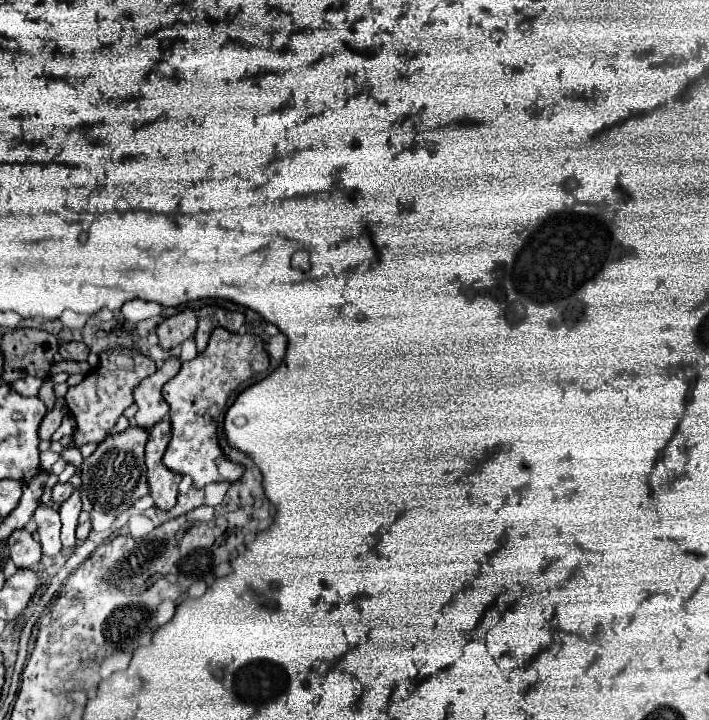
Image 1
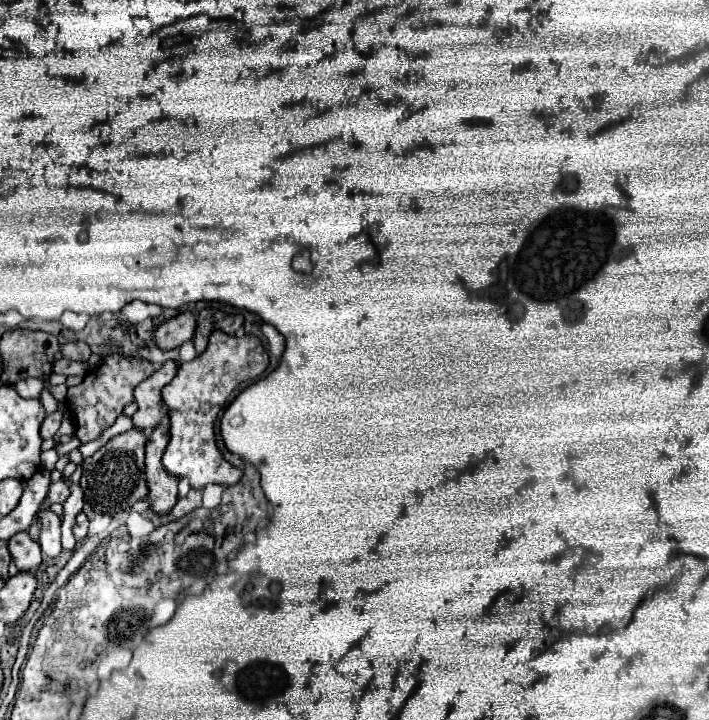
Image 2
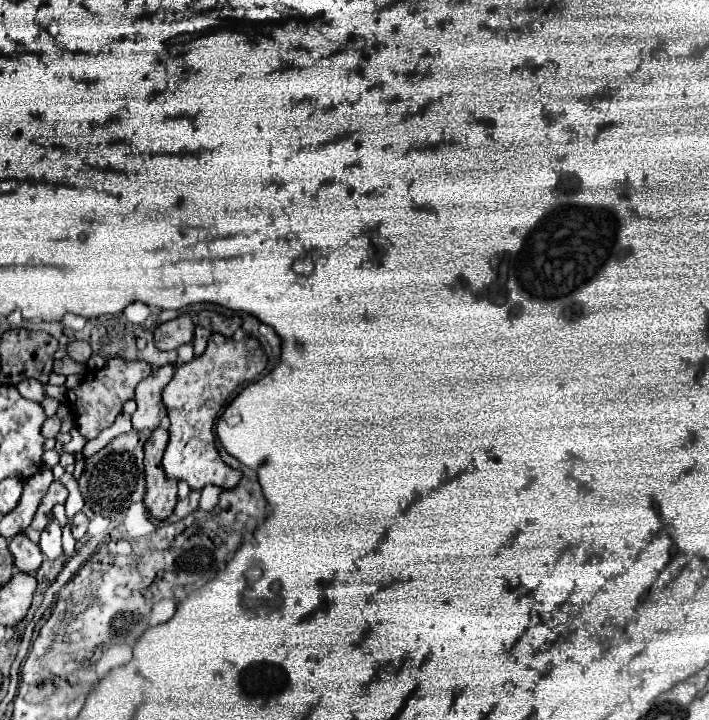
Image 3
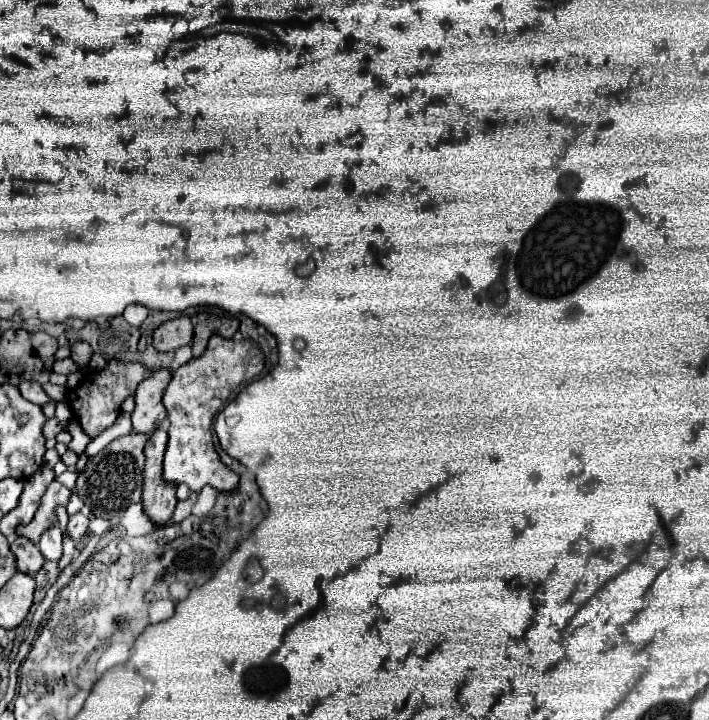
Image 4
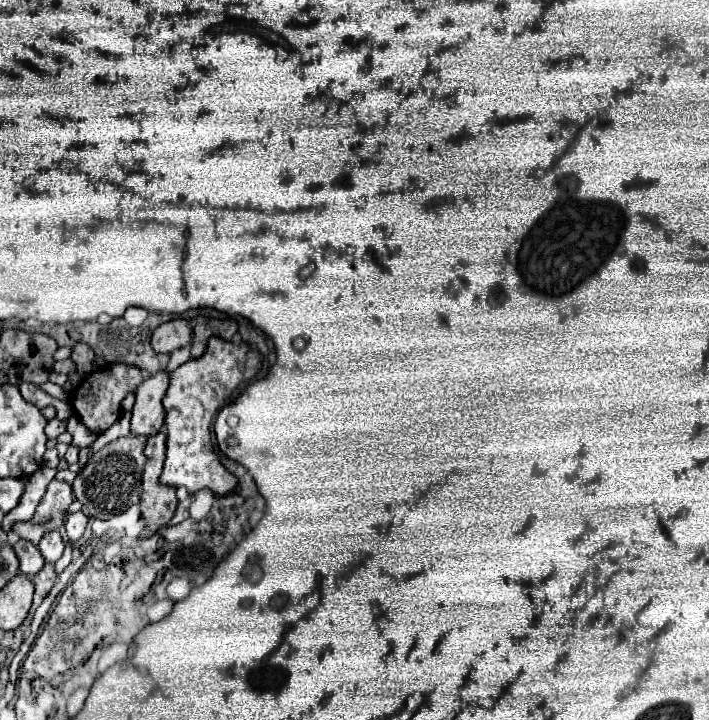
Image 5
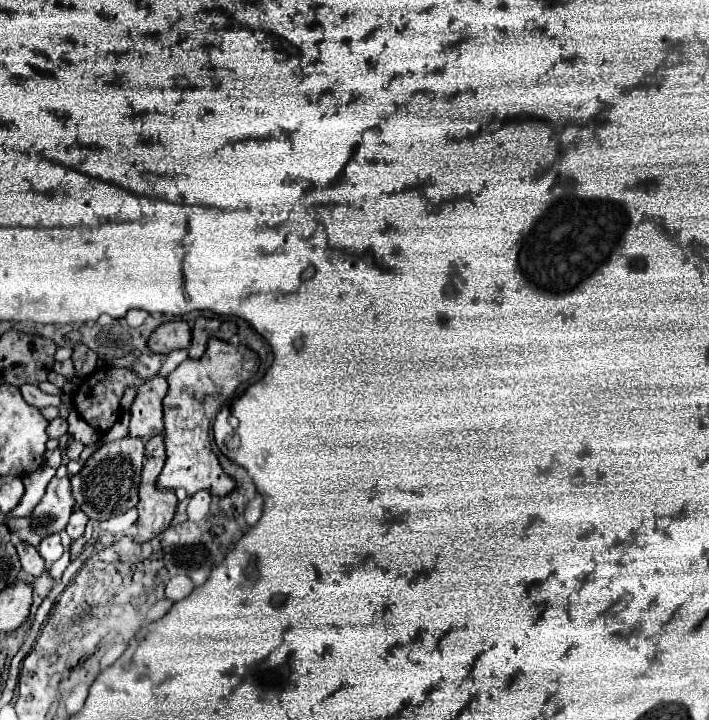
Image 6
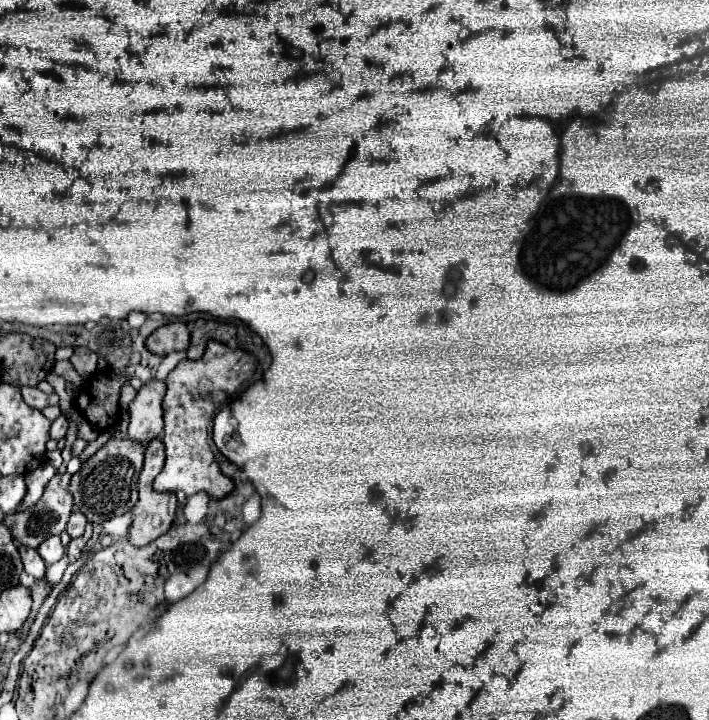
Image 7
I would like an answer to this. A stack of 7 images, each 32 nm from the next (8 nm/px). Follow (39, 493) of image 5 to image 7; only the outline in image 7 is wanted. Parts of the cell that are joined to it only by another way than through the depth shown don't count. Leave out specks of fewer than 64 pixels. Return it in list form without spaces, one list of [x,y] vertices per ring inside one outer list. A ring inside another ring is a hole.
[[[42,464],[36,470],[32,470],[24,478],[26,480],[26,496],[16,512],[26,512],[26,508],[32,508],[32,504],[36,504],[36,500],[44,494],[44,488],[54,474],[56,474],[56,468],[52,468],[50,464]]]

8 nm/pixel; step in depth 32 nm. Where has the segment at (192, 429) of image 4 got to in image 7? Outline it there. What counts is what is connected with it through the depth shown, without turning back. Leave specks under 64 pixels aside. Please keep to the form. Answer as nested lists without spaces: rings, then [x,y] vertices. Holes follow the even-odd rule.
[[[210,340],[200,360],[182,360],[166,378],[168,390],[164,396],[164,446],[166,464],[154,480],[158,492],[184,490],[192,496],[200,490],[212,498],[224,498],[232,492],[234,482],[222,474],[208,444],[208,426],[226,398],[240,386],[240,358],[242,350],[232,350],[218,340]]]

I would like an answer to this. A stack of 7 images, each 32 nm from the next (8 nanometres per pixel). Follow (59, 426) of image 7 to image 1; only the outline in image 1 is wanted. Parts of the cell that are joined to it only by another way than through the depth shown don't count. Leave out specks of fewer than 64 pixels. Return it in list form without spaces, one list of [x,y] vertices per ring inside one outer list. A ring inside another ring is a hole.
[[[56,398],[54,408],[44,416],[44,420],[40,424],[40,430],[38,430],[40,440],[50,440],[52,434],[54,434],[54,430],[60,426],[60,422],[62,422],[62,418],[66,414],[68,414],[68,406],[66,406],[64,398]]]

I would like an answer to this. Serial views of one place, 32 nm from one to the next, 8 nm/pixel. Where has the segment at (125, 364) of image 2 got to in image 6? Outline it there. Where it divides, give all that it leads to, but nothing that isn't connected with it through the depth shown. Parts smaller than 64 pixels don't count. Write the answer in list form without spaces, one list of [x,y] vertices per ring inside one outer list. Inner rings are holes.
[[[112,366],[106,370],[96,370],[94,374],[90,374],[88,378],[82,380],[82,384],[78,386],[78,390],[72,396],[72,404],[88,426],[92,426],[96,432],[106,432],[112,428],[112,424],[120,416],[120,400],[122,400],[126,388],[134,388],[138,384],[138,380],[140,380],[140,376],[130,368]]]

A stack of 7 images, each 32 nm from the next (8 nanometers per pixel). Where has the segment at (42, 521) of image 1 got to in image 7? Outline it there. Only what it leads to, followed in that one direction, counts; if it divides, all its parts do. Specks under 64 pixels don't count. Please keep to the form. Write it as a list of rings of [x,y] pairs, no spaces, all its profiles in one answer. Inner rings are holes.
[[[50,536],[48,540],[44,540],[38,548],[38,554],[44,558],[46,566],[58,562],[64,556],[64,546],[60,544],[60,536]]]

